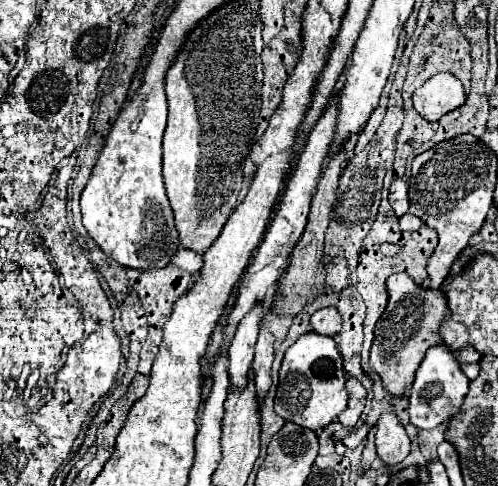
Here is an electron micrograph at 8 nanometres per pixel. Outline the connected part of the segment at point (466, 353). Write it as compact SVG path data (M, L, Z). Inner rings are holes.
M472 346L462 348L462 352L460 352L460 350L452 350L452 354L454 354L454 358L456 358L456 362L458 362L460 366L464 366L464 364L476 364L476 362L482 358L482 354L480 354L478 350L474 352Z

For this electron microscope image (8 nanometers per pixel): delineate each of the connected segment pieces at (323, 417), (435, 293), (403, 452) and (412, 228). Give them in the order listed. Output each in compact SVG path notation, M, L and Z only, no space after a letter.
M306 332L284 354L278 392L274 398L274 410L278 416L298 426L310 430L324 428L332 420L336 420L338 414L346 408L348 392L344 382L346 376L342 368L342 356L334 338L322 336L318 332Z
M392 274L386 280L388 304L382 318L374 328L374 342L370 350L370 368L380 376L382 386L392 396L404 396L414 382L414 374L426 350L434 344L444 346L440 336L440 326L450 318L450 308L446 296L440 288L432 290L416 284L408 274Z
M382 414L376 432L376 450L384 466L398 466L410 452L410 438L394 414Z
M404 214L400 218L400 228L406 230L406 232L416 232L420 226L422 226L422 220L416 218L414 214Z

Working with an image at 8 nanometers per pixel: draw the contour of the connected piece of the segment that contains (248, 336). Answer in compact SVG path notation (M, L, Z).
M258 304L258 308L254 308L254 312L250 312L250 316L242 320L242 324L238 324L234 344L230 346L228 374L230 374L230 386L236 390L246 388L248 384L248 372L252 366L252 358L254 358L260 318L262 318L262 304Z

